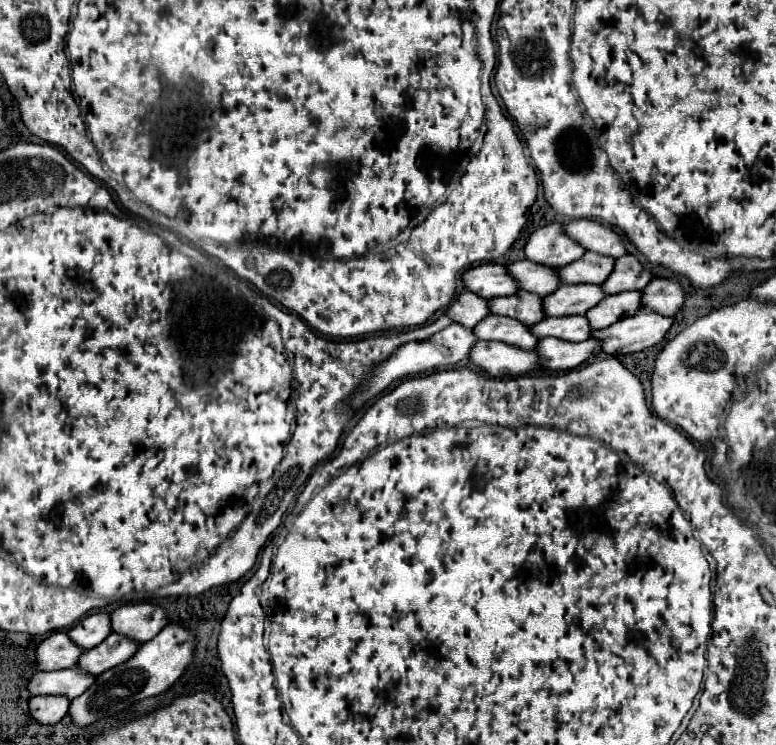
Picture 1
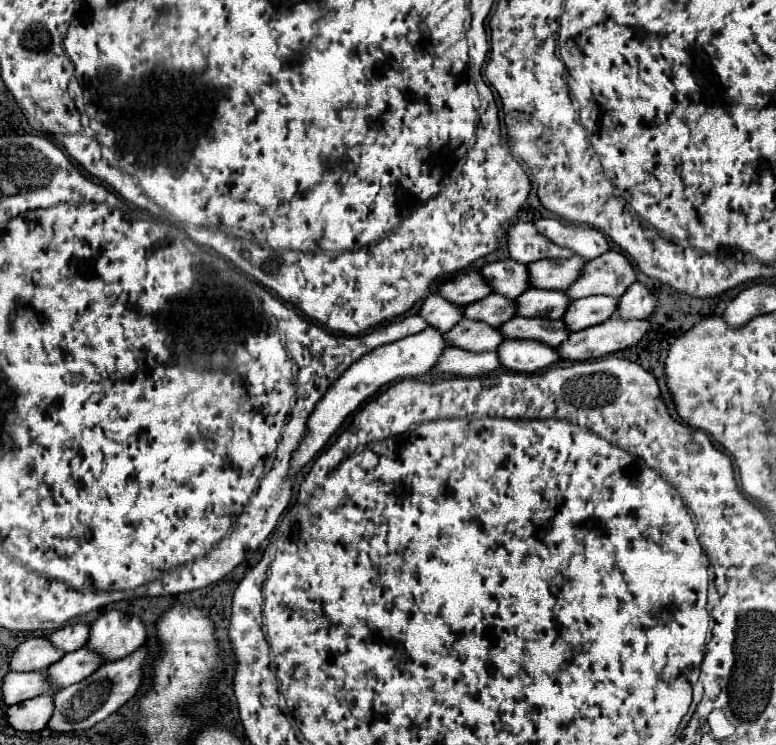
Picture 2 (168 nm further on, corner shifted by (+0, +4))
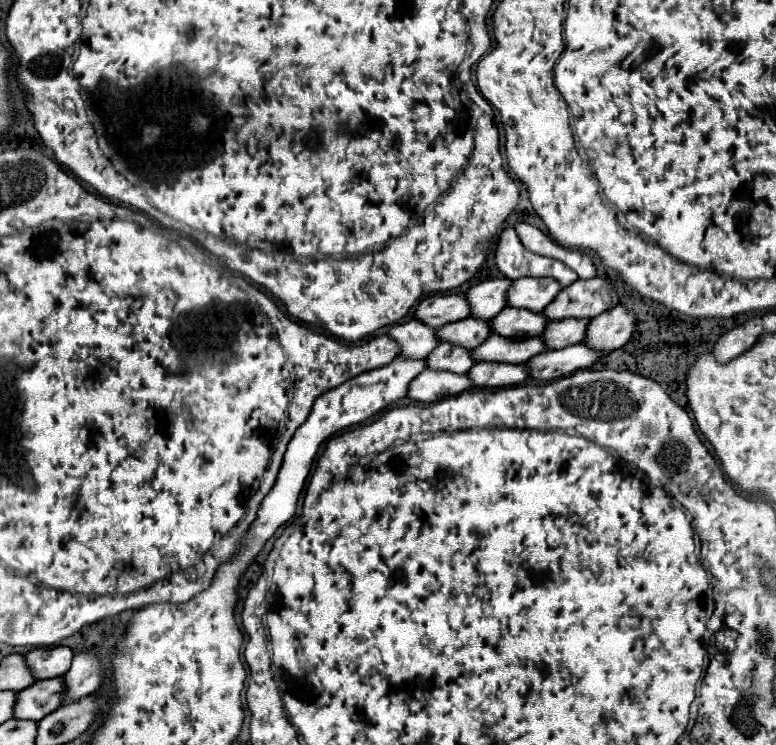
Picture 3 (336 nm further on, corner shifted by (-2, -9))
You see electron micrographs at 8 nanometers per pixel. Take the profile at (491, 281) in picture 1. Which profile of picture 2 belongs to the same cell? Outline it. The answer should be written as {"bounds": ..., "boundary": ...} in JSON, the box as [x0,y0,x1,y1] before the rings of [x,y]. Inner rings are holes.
{"bounds":[440,271,492,305],"boundary":[[[480,271],[456,273],[454,277],[450,277],[440,285],[440,295],[460,305],[474,303],[476,299],[484,299],[490,293],[492,293],[492,287],[488,285],[488,281],[482,277]]]}

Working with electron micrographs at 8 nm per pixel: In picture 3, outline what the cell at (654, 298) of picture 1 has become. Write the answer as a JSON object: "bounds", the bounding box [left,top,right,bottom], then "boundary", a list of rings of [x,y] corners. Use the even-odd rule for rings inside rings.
{"bounds":[584,306,634,354],"boundary":[[[614,306],[588,322],[584,344],[590,344],[590,348],[608,354],[616,348],[622,348],[630,340],[634,328],[634,316],[624,306]]]}

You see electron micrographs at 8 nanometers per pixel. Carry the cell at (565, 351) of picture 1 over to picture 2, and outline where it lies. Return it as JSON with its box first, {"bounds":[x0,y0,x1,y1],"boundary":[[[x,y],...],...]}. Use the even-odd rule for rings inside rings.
{"bounds":[500,339,560,373],"boundary":[[[508,339],[504,347],[500,347],[500,359],[504,359],[504,367],[520,373],[536,373],[552,363],[560,361],[558,349],[532,339]]]}

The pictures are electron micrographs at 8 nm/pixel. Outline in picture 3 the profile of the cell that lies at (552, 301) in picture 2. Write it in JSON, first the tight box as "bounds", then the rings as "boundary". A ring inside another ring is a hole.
{"bounds":[490,308,546,338],"boundary":[[[510,308],[502,310],[498,316],[490,320],[490,330],[494,334],[506,338],[522,338],[522,336],[540,336],[544,332],[546,318],[542,314],[534,314],[530,310]]]}

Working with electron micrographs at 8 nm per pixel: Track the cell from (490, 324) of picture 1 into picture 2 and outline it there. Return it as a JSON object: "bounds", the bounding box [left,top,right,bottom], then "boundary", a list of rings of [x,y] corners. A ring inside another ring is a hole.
{"bounds":[448,319,506,351],"boundary":[[[462,319],[452,331],[448,331],[452,345],[468,347],[468,351],[496,351],[506,339],[498,327],[484,321]]]}

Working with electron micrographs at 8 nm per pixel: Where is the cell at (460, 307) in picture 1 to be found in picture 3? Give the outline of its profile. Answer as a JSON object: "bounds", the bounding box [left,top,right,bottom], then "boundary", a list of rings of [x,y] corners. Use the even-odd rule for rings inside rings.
{"bounds":[388,320,438,358],"boundary":[[[410,320],[410,322],[402,322],[390,328],[388,336],[400,346],[398,356],[406,356],[406,358],[426,358],[430,350],[436,348],[438,338],[436,338],[436,330],[426,328],[422,322],[418,320]]]}

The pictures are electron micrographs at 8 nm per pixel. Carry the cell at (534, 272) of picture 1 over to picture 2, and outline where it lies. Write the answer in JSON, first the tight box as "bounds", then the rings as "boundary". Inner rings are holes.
{"bounds":[482,259,530,299],"boundary":[[[514,259],[488,263],[482,267],[482,275],[488,279],[488,283],[492,283],[492,287],[496,287],[496,291],[508,295],[510,299],[516,299],[526,289],[530,289],[528,265]]]}

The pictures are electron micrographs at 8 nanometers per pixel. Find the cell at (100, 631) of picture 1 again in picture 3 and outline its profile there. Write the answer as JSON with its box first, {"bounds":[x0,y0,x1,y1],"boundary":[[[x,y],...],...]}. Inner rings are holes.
{"bounds":[24,646,72,680],"boundary":[[[54,646],[54,648],[36,648],[24,654],[24,660],[36,680],[48,680],[58,678],[62,672],[70,670],[72,664],[72,650],[66,646]]]}

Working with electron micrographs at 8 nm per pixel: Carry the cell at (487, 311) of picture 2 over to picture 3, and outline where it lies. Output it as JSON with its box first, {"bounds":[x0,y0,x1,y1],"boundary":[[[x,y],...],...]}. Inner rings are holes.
{"bounds":[436,318,492,350],"boundary":[[[466,318],[466,320],[458,320],[454,324],[446,324],[446,326],[438,328],[436,334],[438,334],[440,342],[448,342],[448,344],[470,350],[470,348],[476,348],[478,344],[482,344],[492,332],[490,332],[488,322]]]}

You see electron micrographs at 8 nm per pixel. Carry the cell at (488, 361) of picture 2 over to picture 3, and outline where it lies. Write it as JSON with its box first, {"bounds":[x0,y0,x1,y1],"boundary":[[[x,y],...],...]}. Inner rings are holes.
{"bounds":[408,370,472,404],"boundary":[[[424,370],[416,380],[410,384],[408,398],[422,404],[438,402],[446,396],[456,396],[458,392],[470,390],[472,382],[466,374],[458,376],[452,372],[436,372],[436,370]]]}

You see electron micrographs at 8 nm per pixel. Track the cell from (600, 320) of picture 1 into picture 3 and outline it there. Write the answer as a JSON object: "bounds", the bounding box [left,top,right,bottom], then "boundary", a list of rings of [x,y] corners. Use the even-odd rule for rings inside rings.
{"bounds":[542,320,590,350],"boundary":[[[556,320],[546,324],[546,332],[542,332],[542,340],[548,350],[560,350],[584,340],[586,324],[590,320]]]}

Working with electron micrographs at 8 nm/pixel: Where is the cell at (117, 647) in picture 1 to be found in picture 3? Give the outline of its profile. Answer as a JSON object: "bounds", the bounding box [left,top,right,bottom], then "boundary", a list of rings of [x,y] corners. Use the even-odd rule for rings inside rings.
{"bounds":[14,680,62,720],"boundary":[[[42,680],[16,694],[14,718],[16,720],[42,720],[46,714],[58,708],[58,692],[62,684],[58,680]]]}

